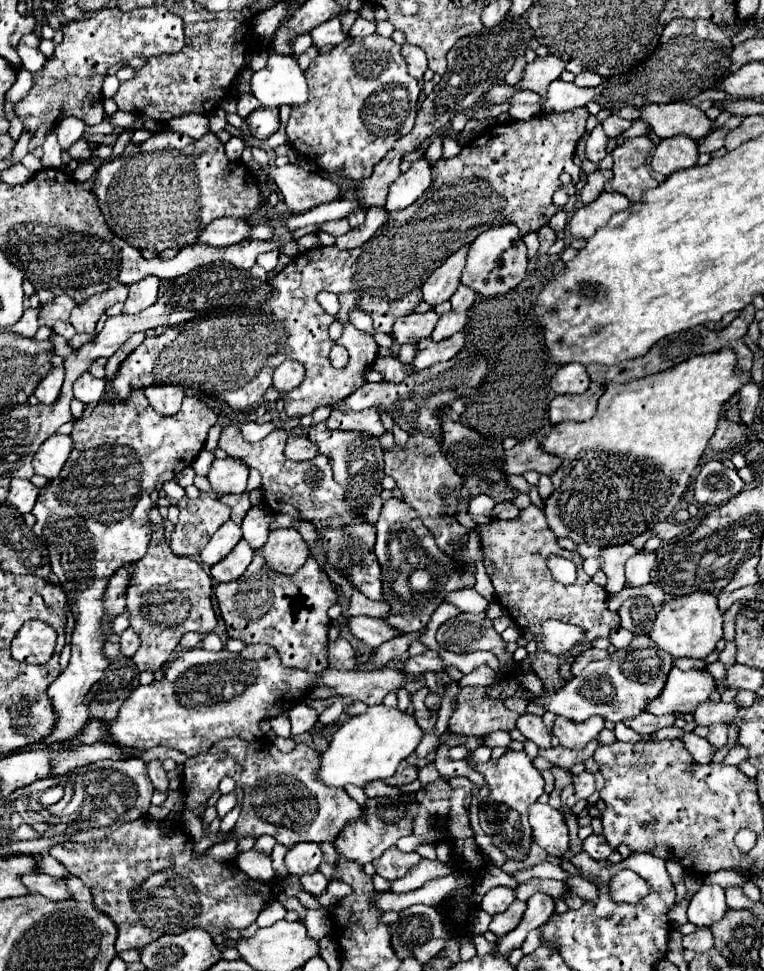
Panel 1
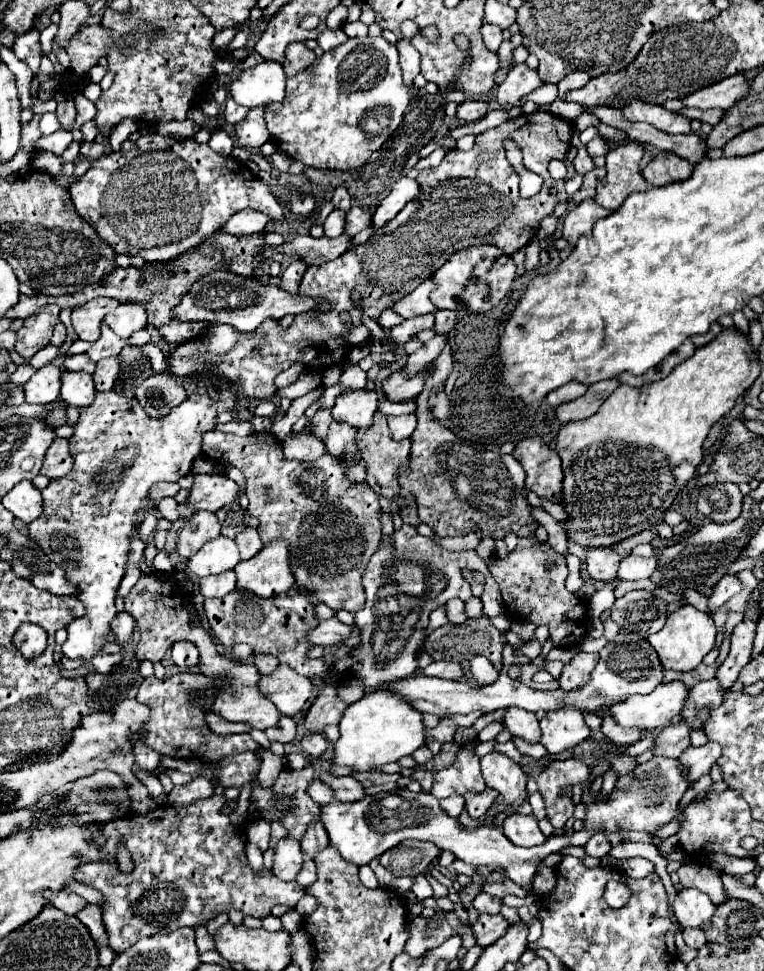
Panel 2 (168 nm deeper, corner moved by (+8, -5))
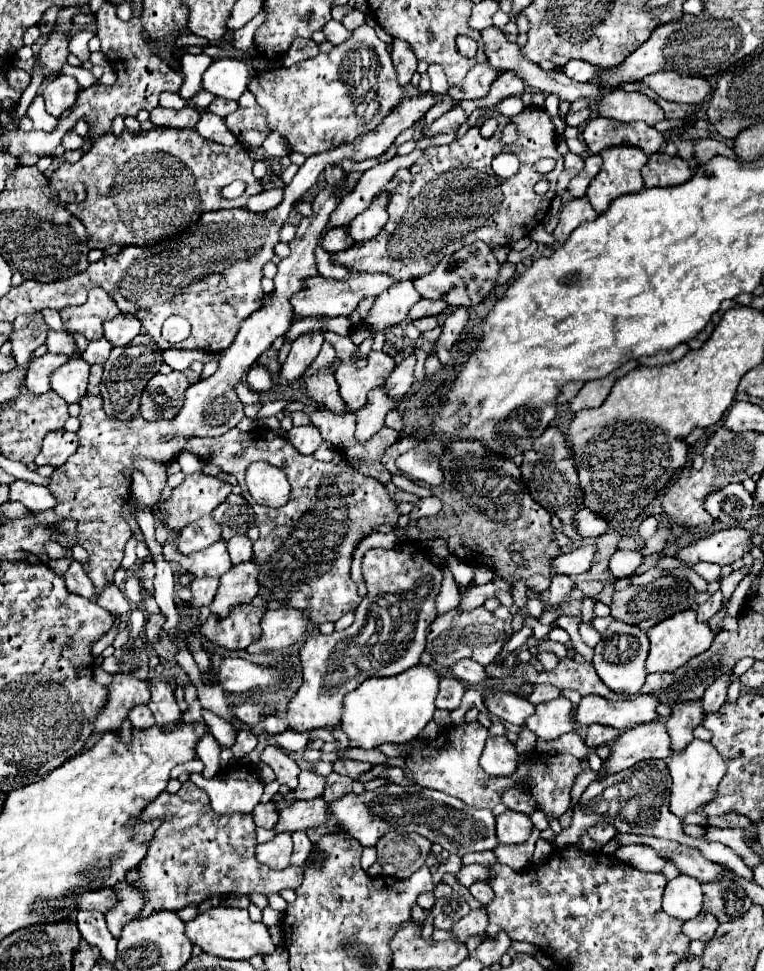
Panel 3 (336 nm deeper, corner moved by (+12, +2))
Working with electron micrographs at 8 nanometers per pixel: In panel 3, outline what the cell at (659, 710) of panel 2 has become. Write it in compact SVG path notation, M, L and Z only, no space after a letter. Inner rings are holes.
M589 694L581 698L573 718L583 726L603 724L617 730L627 730L655 720L657 704L659 700L655 694L641 694L633 700L617 700L617 702Z

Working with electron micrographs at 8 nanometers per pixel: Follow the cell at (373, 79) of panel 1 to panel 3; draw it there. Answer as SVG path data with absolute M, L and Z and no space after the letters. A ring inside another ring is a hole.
M367 24L359 26L351 40L335 46L327 54L303 60L291 68L259 74L251 80L249 90L267 112L271 130L279 132L289 142L291 150L305 156L319 154L343 142L353 142L359 134L375 130L403 96L387 44L381 42Z

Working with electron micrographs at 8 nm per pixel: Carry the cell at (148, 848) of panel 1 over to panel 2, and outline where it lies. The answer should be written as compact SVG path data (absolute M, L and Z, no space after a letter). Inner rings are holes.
M215 793L211 795L209 799L201 799L189 807L181 807L181 809L173 809L173 807L159 807L157 811L153 813L147 813L147 815L131 815L131 817L123 817L123 819L115 819L115 821L109 821L103 825L103 837L105 837L105 843L103 843L102 851L107 853L107 859L102 861L93 861L93 863L83 863L77 867L75 871L75 879L83 885L89 885L97 891L103 893L105 897L105 903L101 905L101 911L103 911L103 925L105 925L105 933L107 933L107 939L109 939L109 947L115 951L115 953L123 953L125 949L129 949L131 945L135 945L139 939L143 937L153 937L155 933L173 933L181 927L199 927L199 925L205 925L207 921L211 921L213 917L221 915L221 913L229 913L229 911L241 911L243 915L251 915L251 917L257 917L257 919L263 919L271 913L271 909L275 905L289 905L289 907L295 907L297 901L305 895L305 889L299 889L299 885L295 885L295 881L291 883L285 883L281 879L277 879L271 871L267 869L261 869L257 873L253 873L249 867L247 867L247 859L245 859L245 837L231 825L229 817L221 813L225 805L225 795L221 793ZM119 845L125 845L127 851L131 853L131 859L133 859L133 871L125 873L119 869L119 861L117 861L117 853L119 853Z

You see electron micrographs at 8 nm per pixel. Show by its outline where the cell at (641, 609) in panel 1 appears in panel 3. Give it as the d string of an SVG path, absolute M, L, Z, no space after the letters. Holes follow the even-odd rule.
M663 576L663 578L659 578L651 584L629 586L621 592L615 592L613 594L613 604L611 604L611 616L615 620L639 626L641 630L649 630L651 626L659 624L661 620L671 618L677 612L697 608L695 596L697 596L697 590L687 580L679 580L679 578L673 578L673 576Z

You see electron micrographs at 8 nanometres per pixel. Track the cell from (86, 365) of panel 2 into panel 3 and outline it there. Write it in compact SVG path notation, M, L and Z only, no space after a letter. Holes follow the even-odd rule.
M49 330L45 346L51 354L67 354L75 356L75 340L65 330Z

